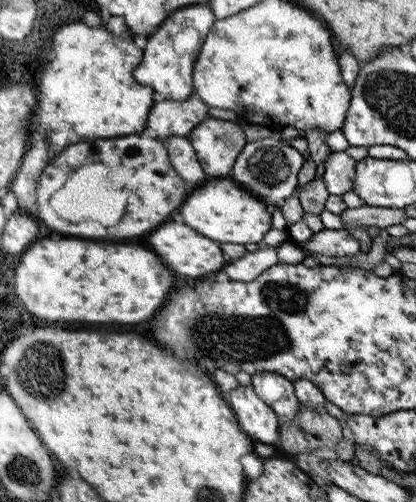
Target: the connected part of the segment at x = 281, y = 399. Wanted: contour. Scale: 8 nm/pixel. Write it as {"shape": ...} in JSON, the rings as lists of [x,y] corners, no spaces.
{"shape":[[[258,372],[250,376],[254,393],[276,414],[280,421],[290,421],[297,412],[299,402],[292,382],[277,373]]]}

